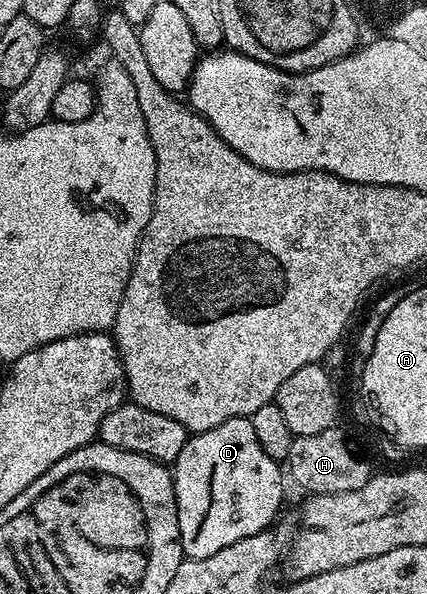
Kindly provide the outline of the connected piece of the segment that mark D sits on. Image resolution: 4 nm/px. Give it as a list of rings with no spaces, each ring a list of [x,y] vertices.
[[[247,417],[228,418],[228,422],[212,426],[212,430],[193,433],[172,465],[183,557],[208,558],[224,550],[224,546],[240,542],[240,538],[267,531],[282,508],[284,472],[278,468],[281,468],[279,461],[264,454],[256,430],[252,430],[252,422]]]

